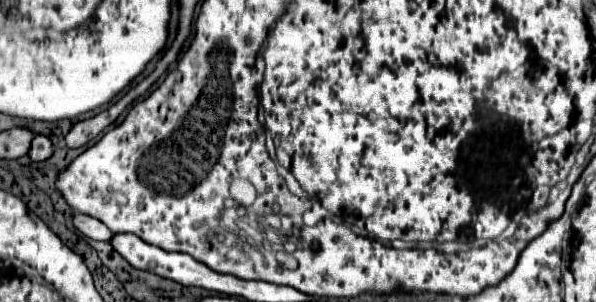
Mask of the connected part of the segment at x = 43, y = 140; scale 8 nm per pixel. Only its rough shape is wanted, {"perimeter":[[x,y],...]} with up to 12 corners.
{"perimeter":[[35,136],[27,154],[33,162],[51,156],[51,140]]}

